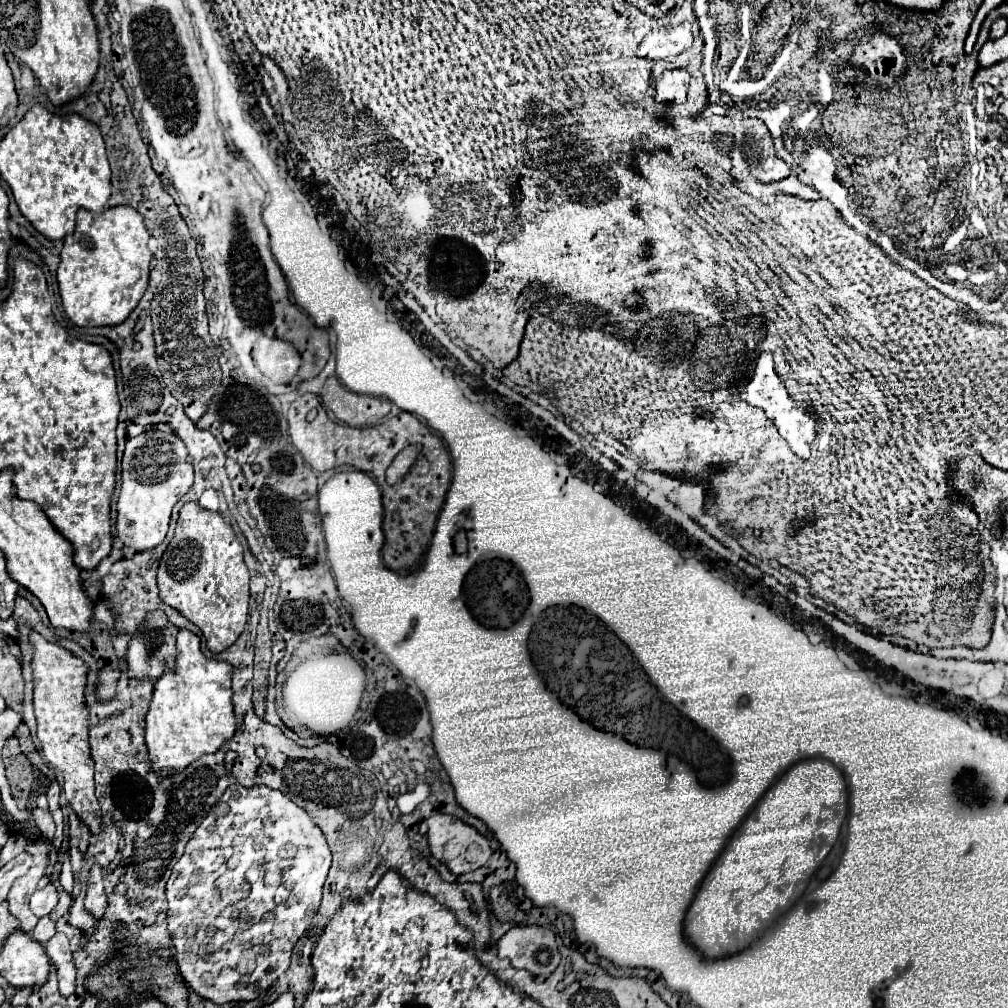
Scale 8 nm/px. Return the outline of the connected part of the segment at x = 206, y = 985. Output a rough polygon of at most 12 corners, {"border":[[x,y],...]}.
{"border":[[230,785],[166,885],[184,981],[256,999],[332,853],[302,807]]}

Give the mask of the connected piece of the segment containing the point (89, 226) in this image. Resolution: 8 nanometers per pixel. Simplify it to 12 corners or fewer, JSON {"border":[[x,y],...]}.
{"border":[[132,207],[80,211],[58,267],[66,315],[120,325],[148,287]]}

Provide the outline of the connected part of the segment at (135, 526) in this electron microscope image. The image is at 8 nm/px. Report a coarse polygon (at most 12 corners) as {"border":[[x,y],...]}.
{"border":[[174,431],[126,443],[116,529],[160,545],[194,469]]}

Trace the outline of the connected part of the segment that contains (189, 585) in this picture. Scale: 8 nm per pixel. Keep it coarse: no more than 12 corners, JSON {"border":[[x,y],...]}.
{"border":[[184,503],[158,565],[168,607],[212,653],[244,631],[250,571],[232,525]]}

